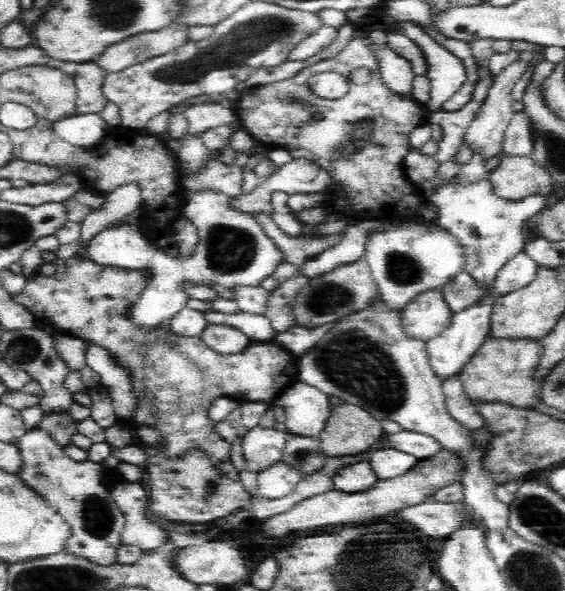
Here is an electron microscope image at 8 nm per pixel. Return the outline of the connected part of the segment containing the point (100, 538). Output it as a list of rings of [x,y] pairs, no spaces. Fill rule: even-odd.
[[[40,430],[27,432],[17,443],[23,453],[23,472],[19,478],[60,516],[69,531],[69,538],[61,551],[93,567],[119,567],[118,555],[123,546],[122,535],[127,517],[113,497],[111,484],[107,484],[106,471],[100,463],[111,454],[112,446],[106,441],[95,442],[87,451],[87,460],[77,462]]]

